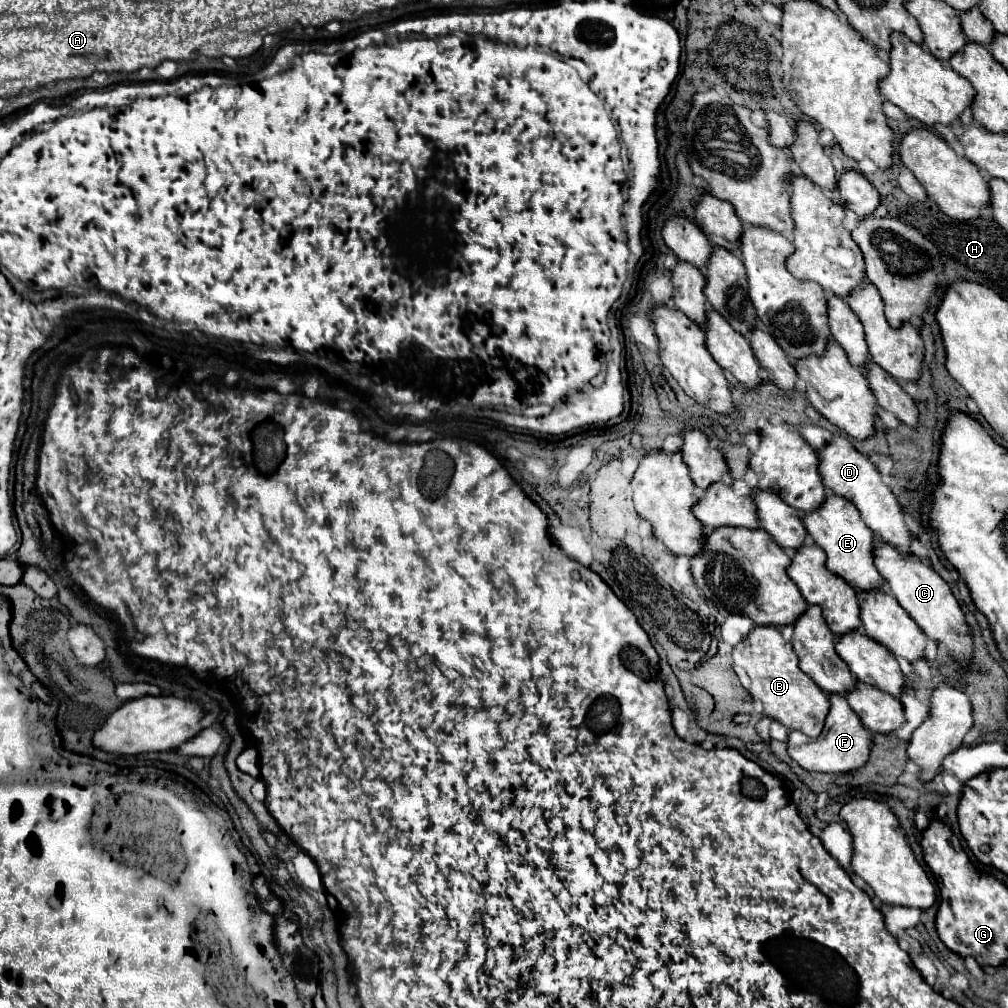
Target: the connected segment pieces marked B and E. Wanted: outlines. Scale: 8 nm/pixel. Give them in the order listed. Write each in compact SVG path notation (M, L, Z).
M754 627L752 633L734 647L732 653L734 665L742 665L742 669L750 677L750 695L760 699L764 705L764 713L776 721L780 721L788 729L798 729L810 737L818 737L824 719L828 715L828 697L826 693L806 675L798 665L798 655L792 649L792 643L782 637L776 627Z
M826 495L824 503L818 509L808 511L804 515L804 527L808 535L814 539L814 543L822 547L824 553L828 555L828 569L832 573L838 573L860 591L872 591L882 587L880 585L882 577L872 561L872 543L874 543L872 531L866 527L866 523L860 519L858 509L850 505L848 499L840 495Z

